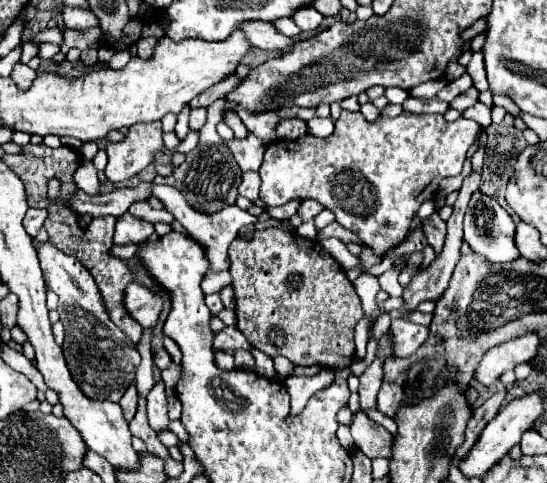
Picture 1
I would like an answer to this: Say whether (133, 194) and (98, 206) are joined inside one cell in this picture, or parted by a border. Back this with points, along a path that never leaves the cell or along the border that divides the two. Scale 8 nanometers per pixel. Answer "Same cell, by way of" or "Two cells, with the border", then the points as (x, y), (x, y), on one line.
Same cell, by way of (104, 210)

